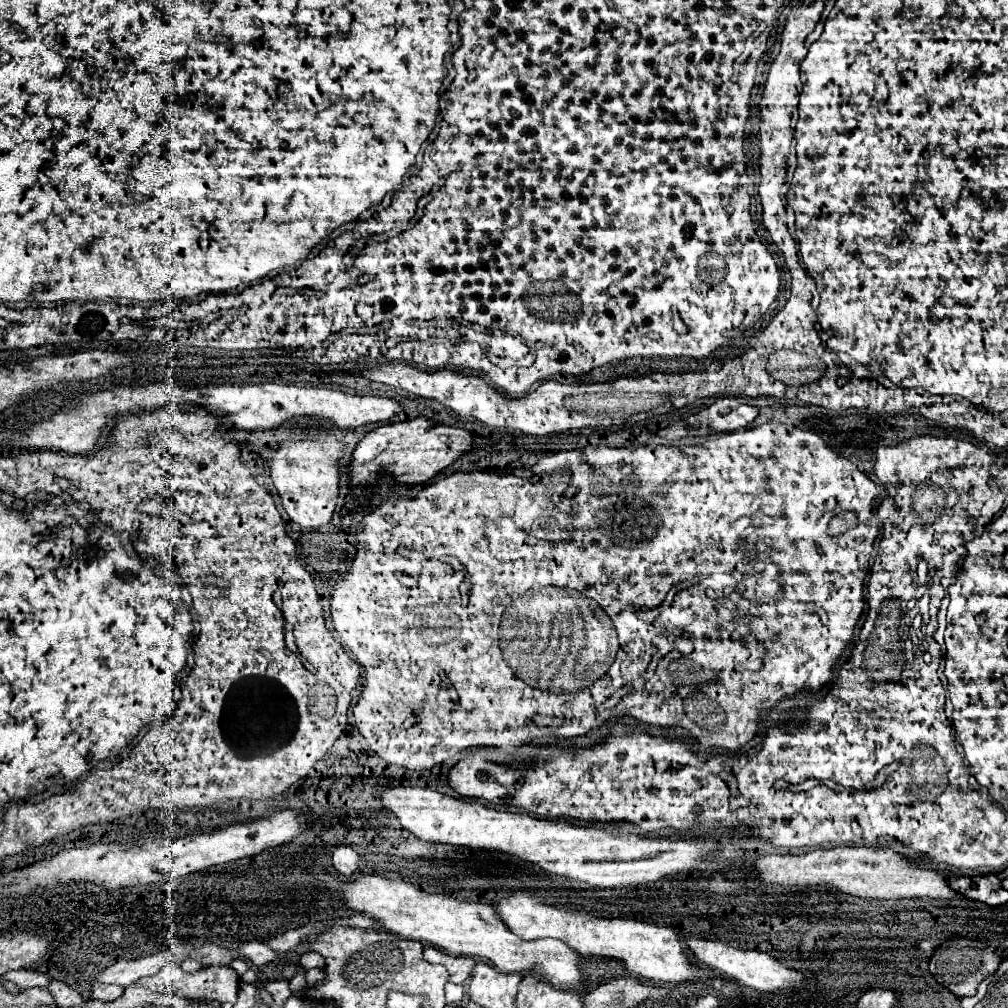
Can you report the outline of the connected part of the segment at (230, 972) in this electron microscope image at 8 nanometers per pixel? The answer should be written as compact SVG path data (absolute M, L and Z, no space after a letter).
M165 966L159 974L143 978L143 984L149 990L179 994L195 1000L219 1000L237 1002L239 976L231 966L203 966L193 974L183 972L179 966Z

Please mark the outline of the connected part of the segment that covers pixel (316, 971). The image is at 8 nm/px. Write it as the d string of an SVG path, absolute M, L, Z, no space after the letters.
M311 968L311 970L307 970L307 986L317 986L317 984L323 984L325 980L327 980L325 968Z

